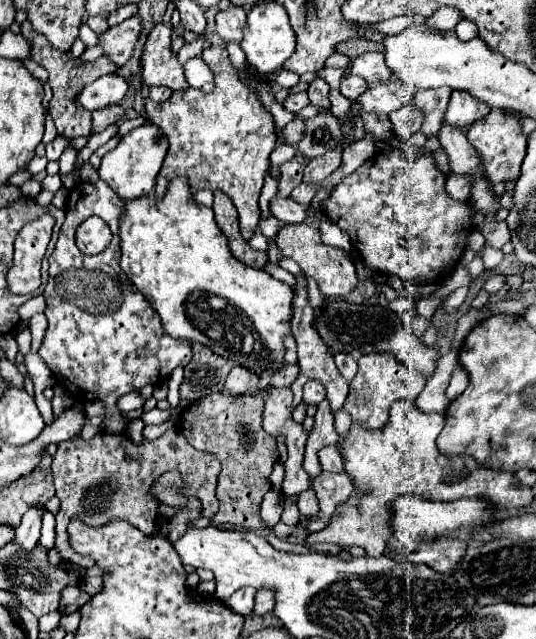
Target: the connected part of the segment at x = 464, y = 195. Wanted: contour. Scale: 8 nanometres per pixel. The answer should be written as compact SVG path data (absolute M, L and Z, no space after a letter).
M451 173L449 177L447 177L447 183L445 183L445 189L447 189L447 193L453 197L453 199L469 199L469 195L471 195L471 185L473 185L473 181L471 181L473 177L469 175L455 175L455 173Z

